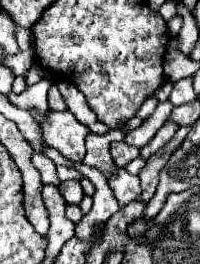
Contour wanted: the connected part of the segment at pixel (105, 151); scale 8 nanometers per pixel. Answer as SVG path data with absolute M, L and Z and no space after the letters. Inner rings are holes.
M111 129L103 135L89 133L87 135L87 155L85 155L83 163L97 167L99 171L105 173L105 177L109 177L115 169L115 163L109 153L109 145L111 145L111 141L123 141L123 137L125 137L125 131L121 131L121 129Z

